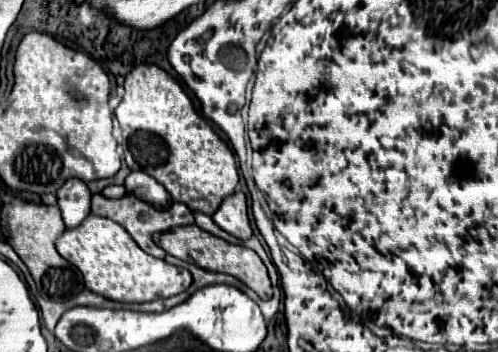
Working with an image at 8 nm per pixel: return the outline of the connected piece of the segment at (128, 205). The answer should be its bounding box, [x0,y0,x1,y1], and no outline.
[92,193,194,259]

